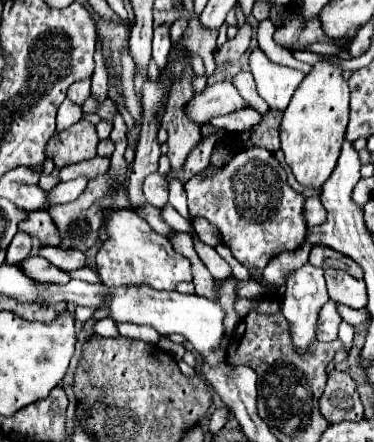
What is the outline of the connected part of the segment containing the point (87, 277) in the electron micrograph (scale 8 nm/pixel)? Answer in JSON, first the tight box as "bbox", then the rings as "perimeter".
{"bbox":[69,267,102,284],"perimeter":[[[85,267],[77,271],[71,272],[69,273],[69,275],[73,279],[79,279],[79,280],[91,283],[91,284],[101,284],[102,283],[101,280],[98,278],[95,270],[89,267]]]}

